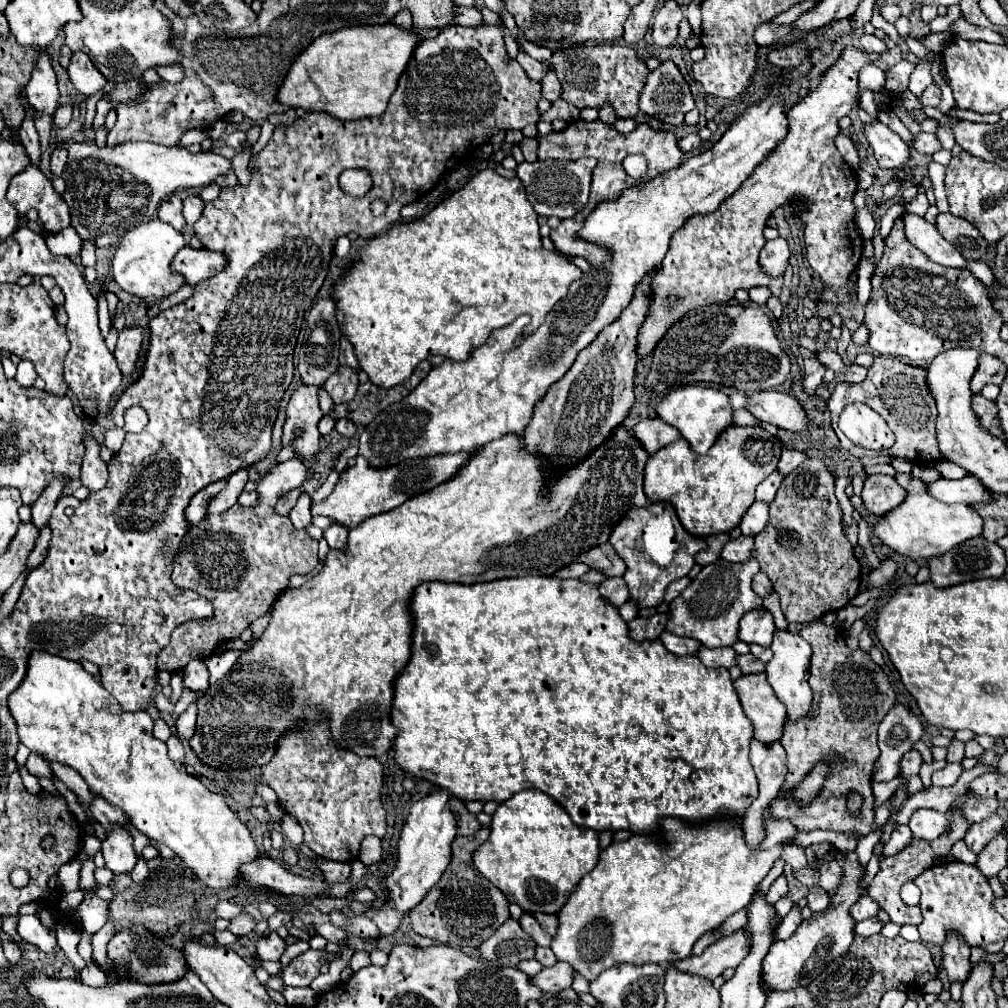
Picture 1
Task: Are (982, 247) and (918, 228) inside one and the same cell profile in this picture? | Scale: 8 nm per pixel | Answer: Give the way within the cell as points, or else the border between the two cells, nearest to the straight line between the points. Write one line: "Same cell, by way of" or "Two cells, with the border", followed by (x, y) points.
Two cells, with the border (934, 224), (938, 232), (947, 240), (947, 243), (950, 243), (951, 247), (954, 247), (962, 256), (969, 260)

